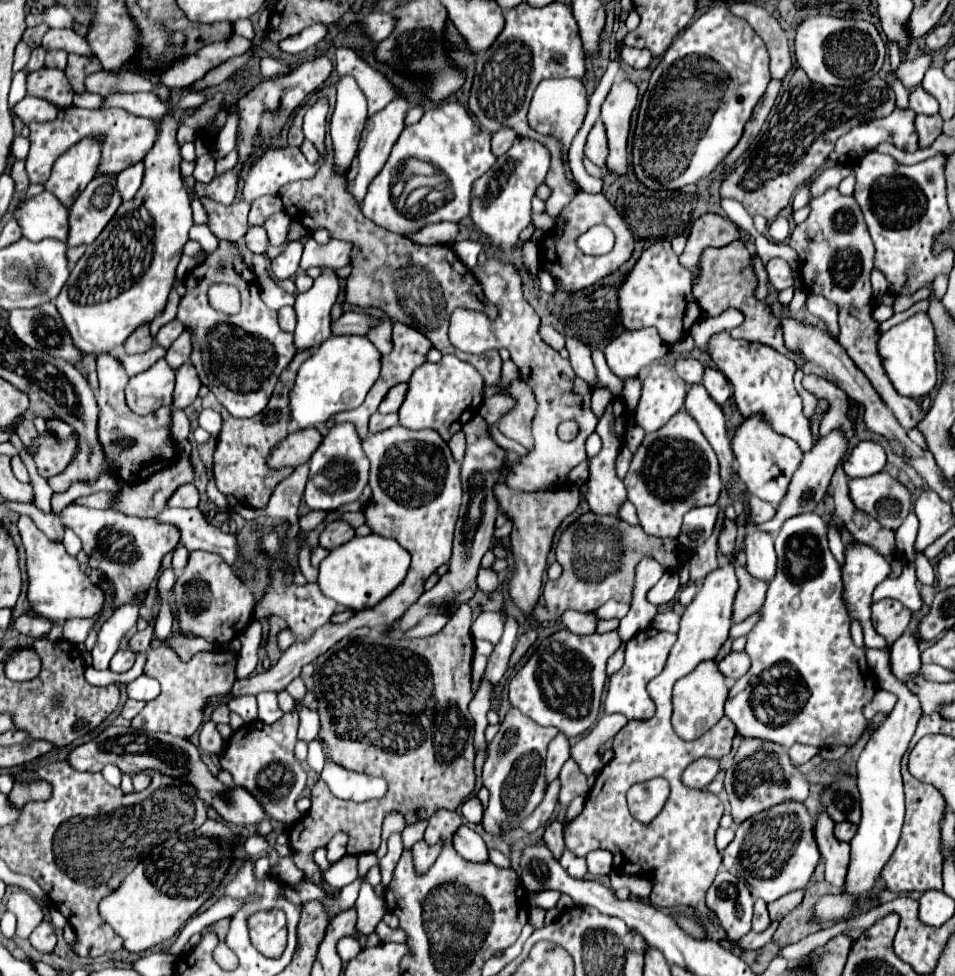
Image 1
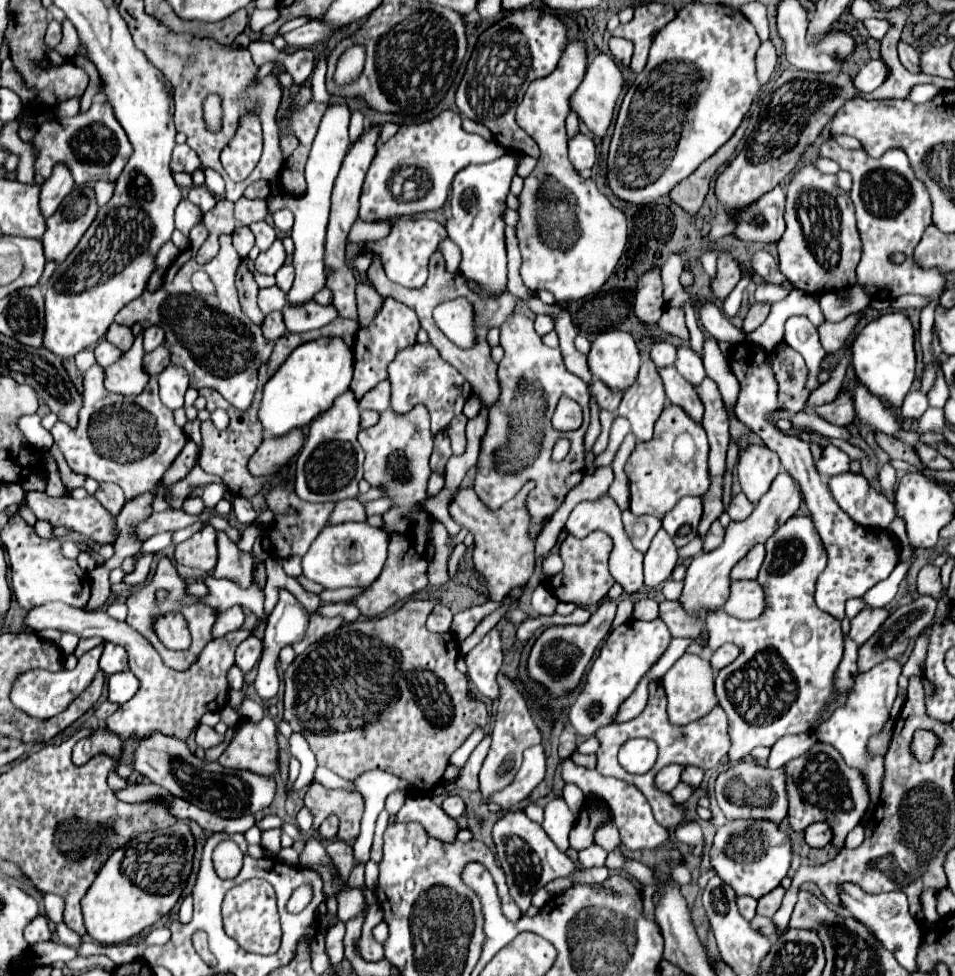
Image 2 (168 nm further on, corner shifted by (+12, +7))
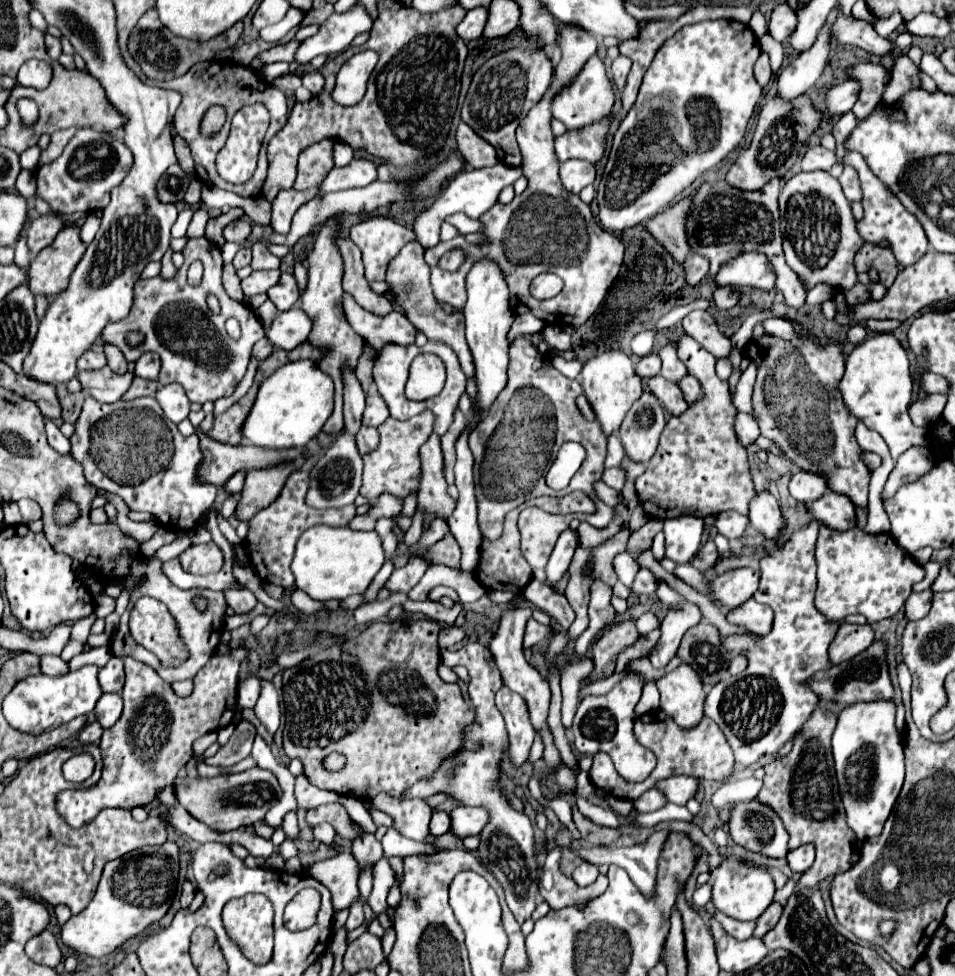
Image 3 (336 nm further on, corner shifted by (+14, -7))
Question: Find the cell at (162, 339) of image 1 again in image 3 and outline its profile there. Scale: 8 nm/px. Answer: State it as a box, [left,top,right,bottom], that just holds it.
[134,352,160,380]

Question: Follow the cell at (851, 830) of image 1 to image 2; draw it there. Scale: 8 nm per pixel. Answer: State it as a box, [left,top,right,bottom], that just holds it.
[804,822,832,848]

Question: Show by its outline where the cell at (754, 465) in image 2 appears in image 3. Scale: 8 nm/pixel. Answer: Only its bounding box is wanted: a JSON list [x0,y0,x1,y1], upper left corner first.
[750,492,786,542]

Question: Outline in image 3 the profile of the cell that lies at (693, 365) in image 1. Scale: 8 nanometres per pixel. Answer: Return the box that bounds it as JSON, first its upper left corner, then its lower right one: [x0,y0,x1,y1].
[636,354,660,378]

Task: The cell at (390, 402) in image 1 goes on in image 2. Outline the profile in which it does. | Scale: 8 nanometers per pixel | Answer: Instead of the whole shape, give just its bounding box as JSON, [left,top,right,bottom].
[360,380,390,412]

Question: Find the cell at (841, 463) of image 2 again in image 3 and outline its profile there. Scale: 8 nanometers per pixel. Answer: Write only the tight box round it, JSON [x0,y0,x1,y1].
[788,472,828,504]

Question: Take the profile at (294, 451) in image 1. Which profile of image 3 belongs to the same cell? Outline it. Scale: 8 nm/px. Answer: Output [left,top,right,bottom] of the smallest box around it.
[234,464,292,522]

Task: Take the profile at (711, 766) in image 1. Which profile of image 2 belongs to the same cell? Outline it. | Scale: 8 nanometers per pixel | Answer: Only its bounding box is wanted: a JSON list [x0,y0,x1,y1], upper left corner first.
[656,764,684,792]

